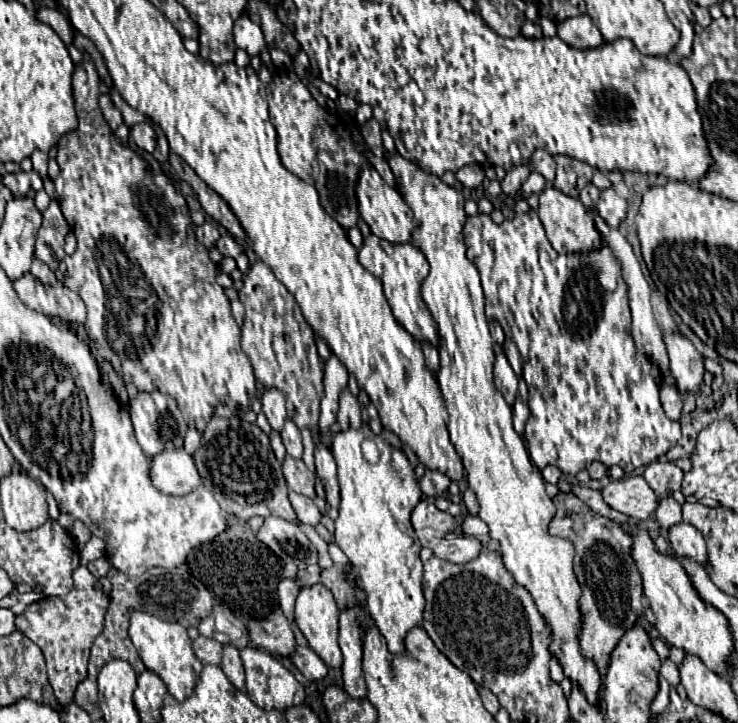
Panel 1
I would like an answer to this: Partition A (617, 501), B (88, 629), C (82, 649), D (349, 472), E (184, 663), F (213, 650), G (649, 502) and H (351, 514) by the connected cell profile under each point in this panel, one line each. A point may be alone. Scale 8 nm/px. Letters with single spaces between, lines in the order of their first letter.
A G
B C
D H
E
F

